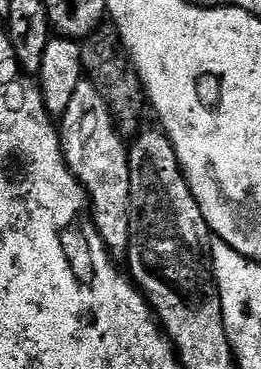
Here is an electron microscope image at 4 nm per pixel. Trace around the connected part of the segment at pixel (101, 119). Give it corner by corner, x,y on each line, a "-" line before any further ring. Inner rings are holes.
83,79
78,83
66,113
59,118
59,132
67,167
85,188
90,214
106,249
113,255
128,254
131,199
129,151
121,134
113,126
113,116
103,95
99,95
89,80

